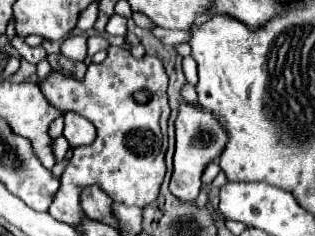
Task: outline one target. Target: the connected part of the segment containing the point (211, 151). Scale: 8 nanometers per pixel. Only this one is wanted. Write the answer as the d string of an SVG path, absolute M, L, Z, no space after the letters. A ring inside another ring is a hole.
M181 102L179 106L179 116L175 120L175 134L177 134L177 148L173 158L175 170L173 170L169 188L181 200L195 200L201 190L201 174L205 166L221 156L221 152L229 142L229 136L223 124L219 122L219 118L211 110L205 110L189 102Z

